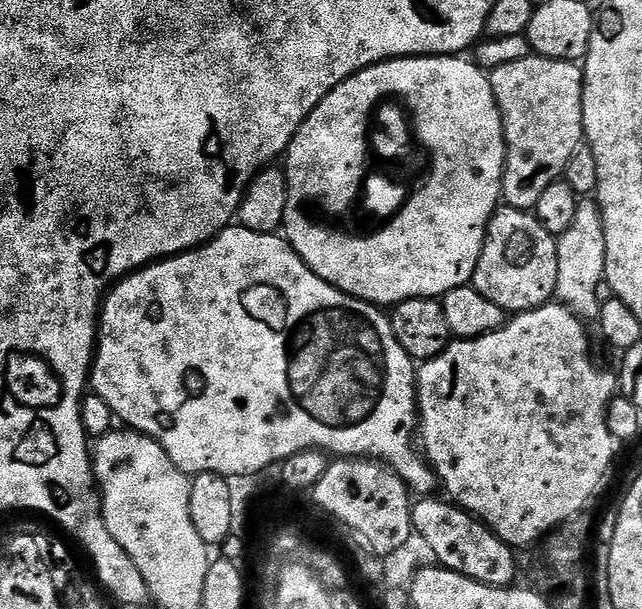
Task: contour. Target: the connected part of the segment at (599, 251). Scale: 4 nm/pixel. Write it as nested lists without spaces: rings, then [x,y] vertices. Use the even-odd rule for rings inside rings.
[[[582,198],[579,202],[578,211],[574,216],[573,225],[566,230],[566,234],[562,234],[558,237],[556,242],[556,249],[558,250],[558,286],[556,287],[555,299],[559,303],[563,304],[565,308],[568,308],[572,313],[585,322],[595,321],[600,315],[600,306],[602,303],[602,295],[600,296],[600,288],[602,292],[602,285],[605,283],[604,271],[606,270],[606,230],[602,226],[599,204],[596,203],[595,199]]]

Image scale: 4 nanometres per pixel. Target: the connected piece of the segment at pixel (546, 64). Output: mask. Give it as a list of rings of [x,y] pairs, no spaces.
[[[535,54],[522,58],[522,62],[510,62],[507,66],[498,66],[491,69],[490,79],[496,105],[500,107],[502,122],[504,123],[504,141],[508,149],[506,150],[506,162],[504,163],[504,190],[502,200],[507,207],[523,208],[525,210],[535,209],[538,198],[542,198],[542,193],[546,191],[546,186],[550,186],[554,181],[563,177],[566,166],[570,158],[585,143],[584,139],[584,70],[579,63],[570,60],[551,60],[545,56]]]

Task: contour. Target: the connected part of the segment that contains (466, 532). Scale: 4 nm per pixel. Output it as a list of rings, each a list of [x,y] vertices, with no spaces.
[[[429,494],[417,499],[412,506],[412,526],[415,535],[432,551],[437,565],[449,568],[479,584],[507,588],[515,585],[518,576],[518,556],[512,545],[502,542],[483,520],[477,520],[459,504],[447,499],[435,500]]]

